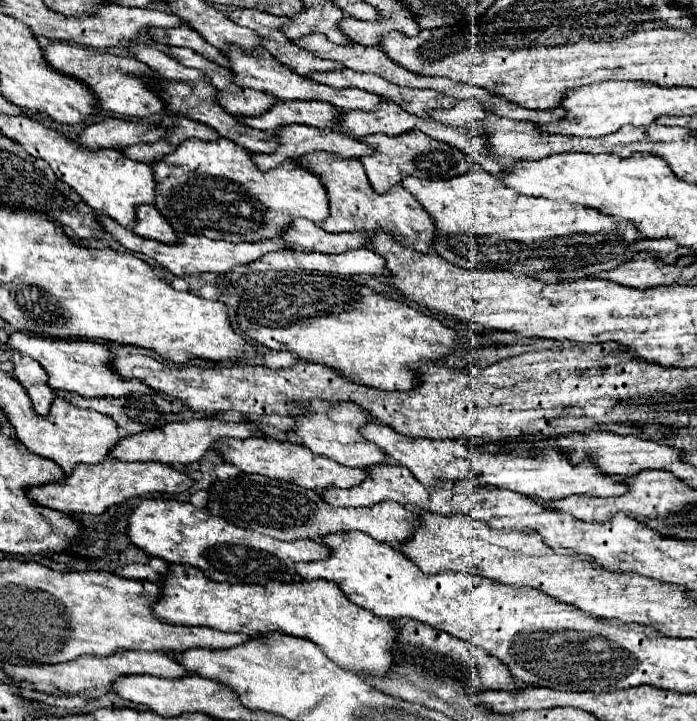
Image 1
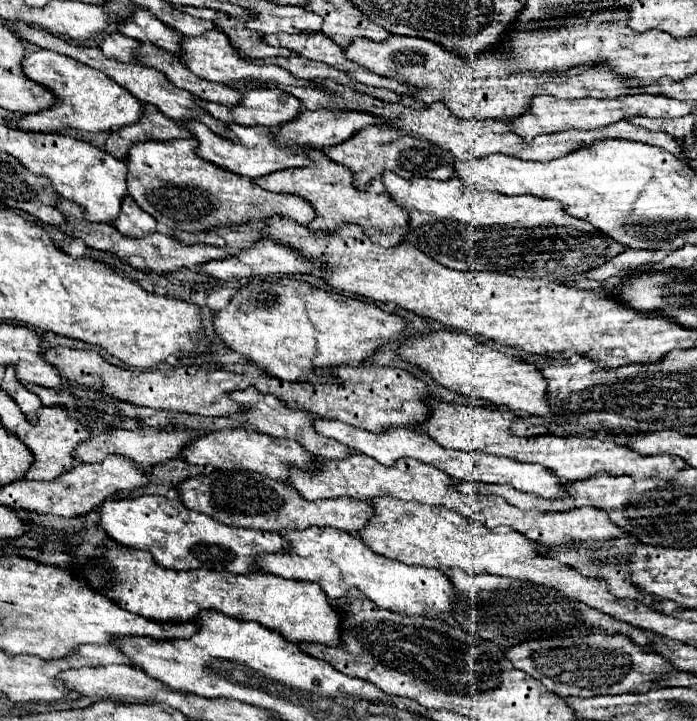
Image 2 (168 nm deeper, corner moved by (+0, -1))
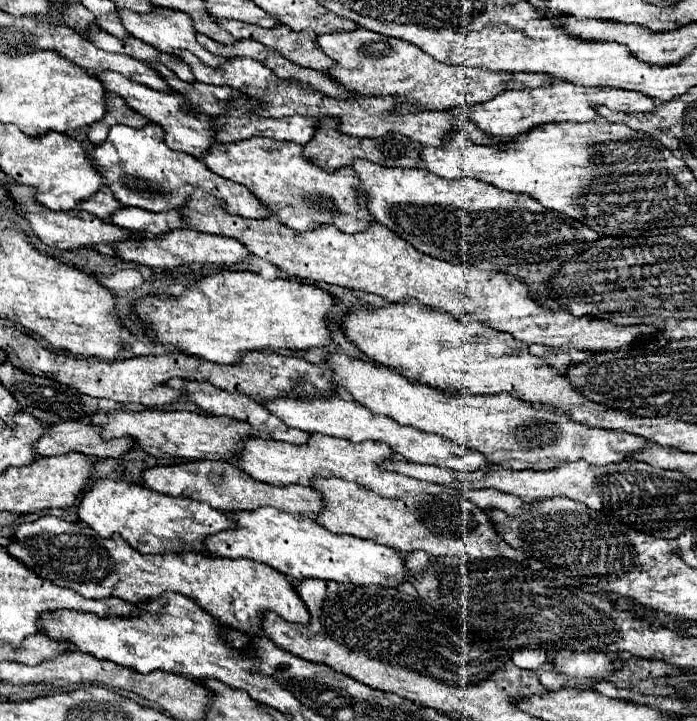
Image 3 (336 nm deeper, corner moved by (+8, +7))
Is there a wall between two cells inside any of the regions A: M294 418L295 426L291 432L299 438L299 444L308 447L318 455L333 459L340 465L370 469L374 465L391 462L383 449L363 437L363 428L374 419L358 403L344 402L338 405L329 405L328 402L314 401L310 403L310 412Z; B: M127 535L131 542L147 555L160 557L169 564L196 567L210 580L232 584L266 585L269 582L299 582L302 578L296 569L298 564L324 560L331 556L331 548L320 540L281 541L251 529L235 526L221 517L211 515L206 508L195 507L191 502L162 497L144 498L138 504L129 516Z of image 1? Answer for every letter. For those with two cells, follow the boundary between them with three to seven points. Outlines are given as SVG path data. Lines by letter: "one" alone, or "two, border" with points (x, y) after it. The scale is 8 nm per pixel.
A: one
B: one

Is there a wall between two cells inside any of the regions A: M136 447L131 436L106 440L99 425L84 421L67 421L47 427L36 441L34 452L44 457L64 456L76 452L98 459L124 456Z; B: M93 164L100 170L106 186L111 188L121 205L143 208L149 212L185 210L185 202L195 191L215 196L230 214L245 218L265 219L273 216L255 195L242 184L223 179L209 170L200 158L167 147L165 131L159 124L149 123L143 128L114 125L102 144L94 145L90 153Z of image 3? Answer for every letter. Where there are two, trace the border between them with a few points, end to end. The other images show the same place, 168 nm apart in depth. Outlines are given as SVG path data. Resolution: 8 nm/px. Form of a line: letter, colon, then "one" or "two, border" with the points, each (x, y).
A: one
B: one

